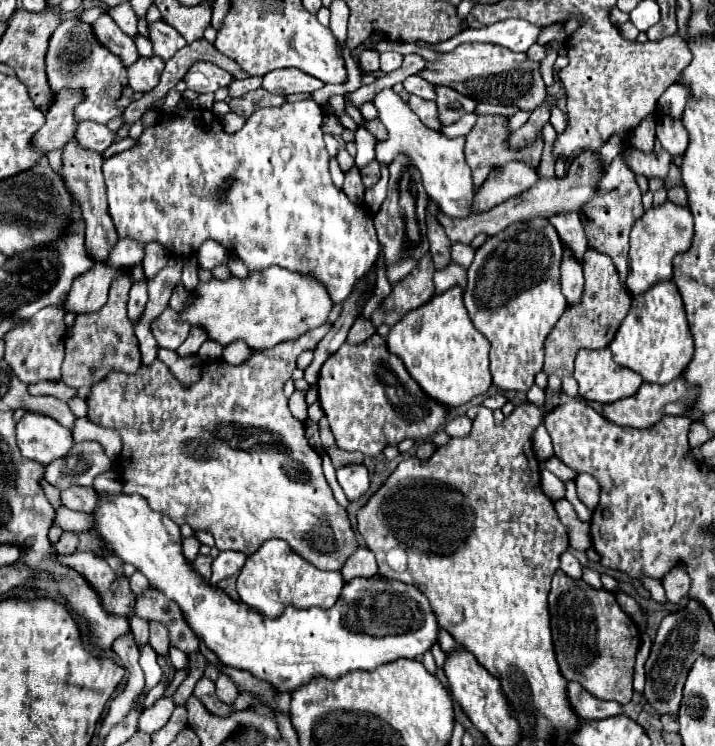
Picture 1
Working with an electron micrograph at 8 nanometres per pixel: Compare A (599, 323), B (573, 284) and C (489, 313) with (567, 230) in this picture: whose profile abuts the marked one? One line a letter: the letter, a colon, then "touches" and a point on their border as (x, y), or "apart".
A: touches (585, 256)
B: touches (574, 260)
C: touches (556, 233)

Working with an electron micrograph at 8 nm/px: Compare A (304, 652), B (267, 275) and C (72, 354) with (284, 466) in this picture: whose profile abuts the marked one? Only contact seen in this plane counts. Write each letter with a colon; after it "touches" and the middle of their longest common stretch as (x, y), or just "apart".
A: touches (152, 507)
B: touches (290, 339)
C: touches (117, 372)

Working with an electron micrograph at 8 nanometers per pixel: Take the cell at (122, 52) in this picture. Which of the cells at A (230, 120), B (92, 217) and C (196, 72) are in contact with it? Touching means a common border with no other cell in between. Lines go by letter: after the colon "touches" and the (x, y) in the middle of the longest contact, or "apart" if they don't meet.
A: apart
B: apart
C: apart

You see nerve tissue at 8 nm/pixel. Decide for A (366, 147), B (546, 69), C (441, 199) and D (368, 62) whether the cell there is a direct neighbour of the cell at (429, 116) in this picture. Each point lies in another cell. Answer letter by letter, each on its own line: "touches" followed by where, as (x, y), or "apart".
A: apart
B: apart
C: touches (420, 120)
D: apart

